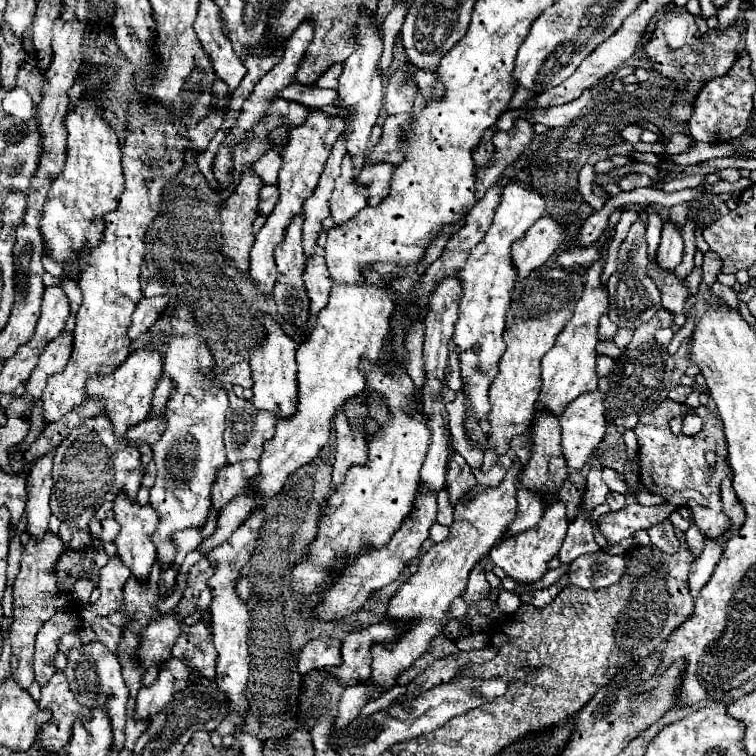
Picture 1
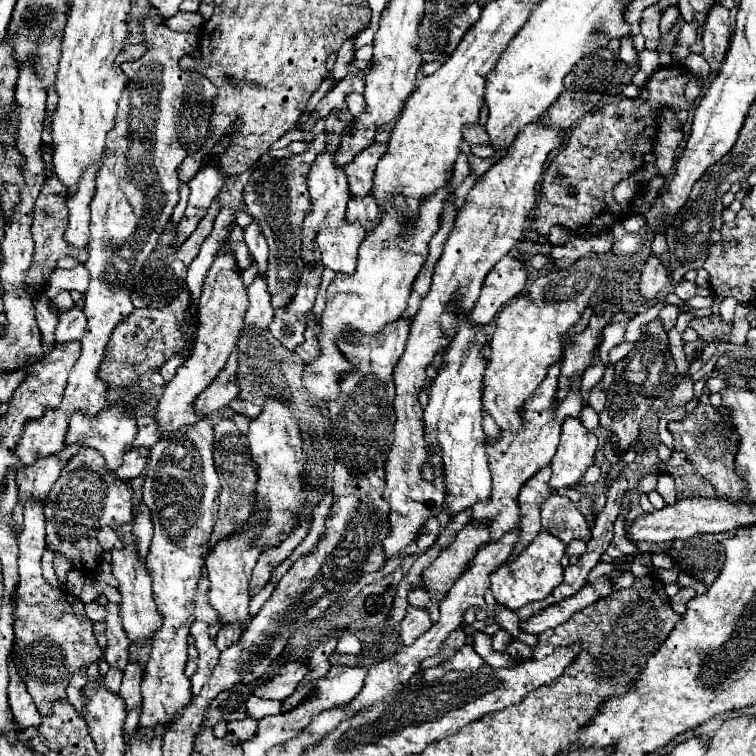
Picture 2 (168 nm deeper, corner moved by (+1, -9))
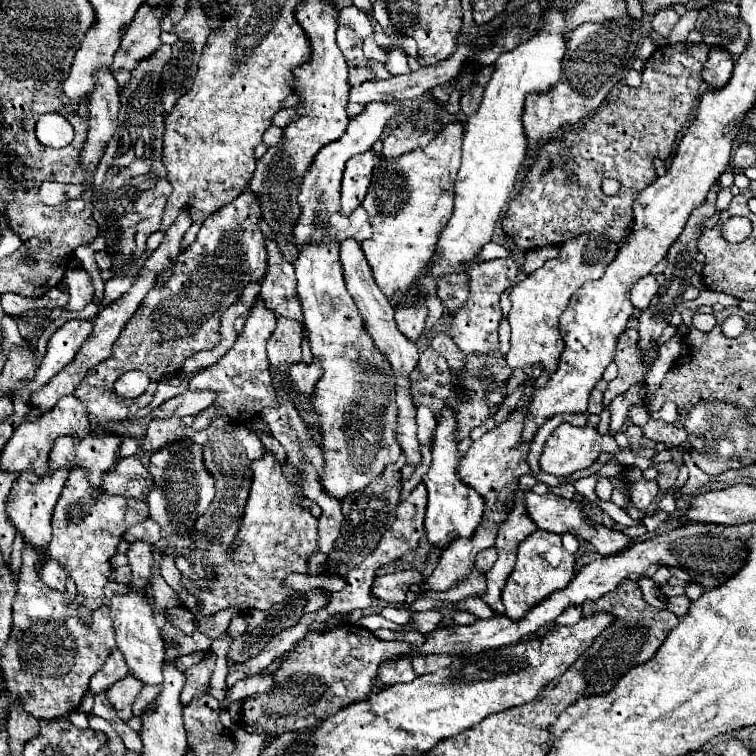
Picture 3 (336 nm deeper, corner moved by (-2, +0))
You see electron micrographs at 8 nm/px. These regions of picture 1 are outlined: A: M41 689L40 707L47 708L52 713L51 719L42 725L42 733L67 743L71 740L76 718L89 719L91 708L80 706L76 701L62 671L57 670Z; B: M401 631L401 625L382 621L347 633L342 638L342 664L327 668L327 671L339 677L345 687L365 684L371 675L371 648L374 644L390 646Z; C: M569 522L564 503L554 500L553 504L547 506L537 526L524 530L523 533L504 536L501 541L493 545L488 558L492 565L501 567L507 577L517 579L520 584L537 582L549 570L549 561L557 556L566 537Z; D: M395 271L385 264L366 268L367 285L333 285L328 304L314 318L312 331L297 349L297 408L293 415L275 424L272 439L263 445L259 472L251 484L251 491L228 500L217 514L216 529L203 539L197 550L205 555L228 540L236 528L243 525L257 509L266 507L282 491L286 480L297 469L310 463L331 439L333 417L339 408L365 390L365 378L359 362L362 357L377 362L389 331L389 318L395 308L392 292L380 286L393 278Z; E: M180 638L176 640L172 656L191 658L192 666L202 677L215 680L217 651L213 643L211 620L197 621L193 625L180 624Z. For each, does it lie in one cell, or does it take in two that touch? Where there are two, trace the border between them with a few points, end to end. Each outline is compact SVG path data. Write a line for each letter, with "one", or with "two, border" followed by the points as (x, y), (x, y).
A: one
B: one
C: one
D: one
E: one

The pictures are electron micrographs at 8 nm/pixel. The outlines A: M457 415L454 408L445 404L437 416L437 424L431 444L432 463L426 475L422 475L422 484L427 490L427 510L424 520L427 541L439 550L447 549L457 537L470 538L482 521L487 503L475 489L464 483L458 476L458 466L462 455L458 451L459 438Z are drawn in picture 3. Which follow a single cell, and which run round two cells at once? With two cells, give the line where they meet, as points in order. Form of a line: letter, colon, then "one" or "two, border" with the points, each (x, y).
A: one

